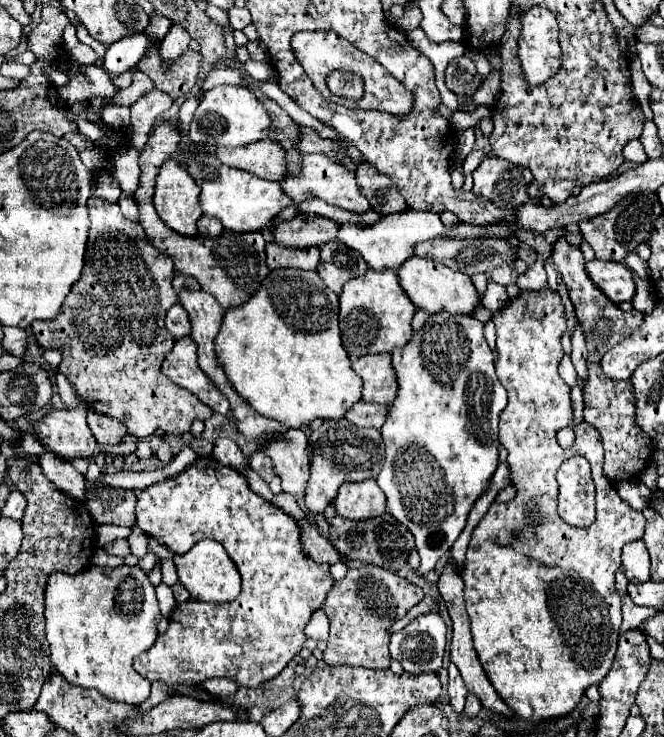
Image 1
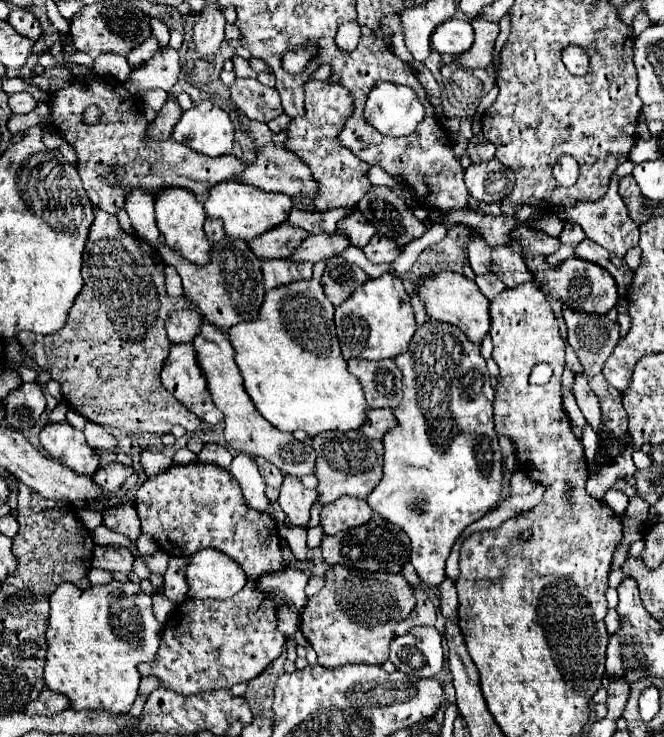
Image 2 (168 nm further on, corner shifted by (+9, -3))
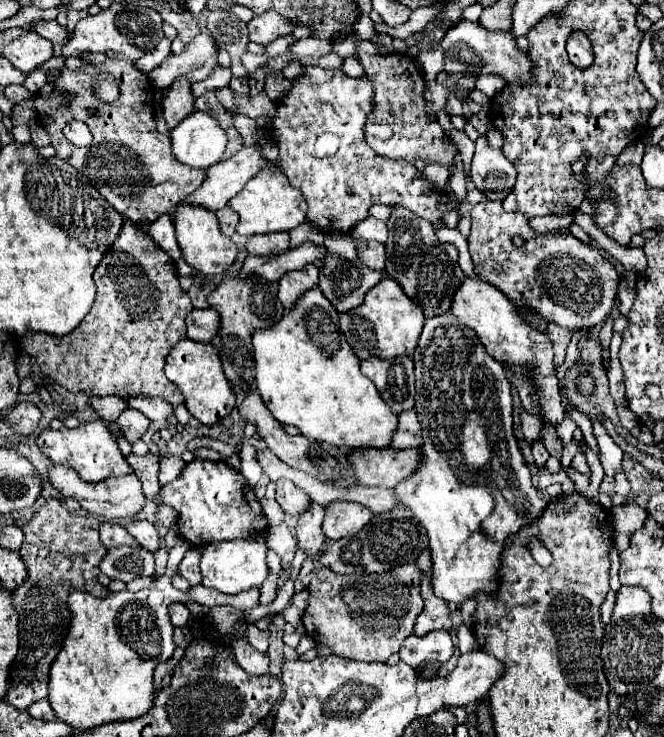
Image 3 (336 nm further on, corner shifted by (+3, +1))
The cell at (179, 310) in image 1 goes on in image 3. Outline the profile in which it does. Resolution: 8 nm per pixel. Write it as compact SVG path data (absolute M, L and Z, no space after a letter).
M214 308L206 310L192 310L186 318L188 324L188 338L196 342L210 342L218 334L220 316Z

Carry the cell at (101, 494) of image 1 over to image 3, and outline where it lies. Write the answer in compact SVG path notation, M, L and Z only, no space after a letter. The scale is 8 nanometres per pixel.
M138 520L138 522L130 522L126 528L136 538L136 542L144 546L148 552L156 552L160 548L160 532L156 530L154 524Z

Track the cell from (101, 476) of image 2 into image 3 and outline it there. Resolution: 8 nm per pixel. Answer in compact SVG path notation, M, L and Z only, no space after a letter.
M131 453L126 459L129 464L132 464L132 468L138 474L138 478L142 480L145 496L153 501L160 491L160 484L158 484L160 456L150 453L145 456L137 456Z

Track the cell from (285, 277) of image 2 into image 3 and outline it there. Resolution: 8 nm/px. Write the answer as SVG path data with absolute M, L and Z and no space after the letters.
M306 264L306 268L286 272L286 276L280 278L278 298L284 304L284 308L290 310L290 308L294 308L298 298L302 298L316 284L318 284L318 268L314 264Z

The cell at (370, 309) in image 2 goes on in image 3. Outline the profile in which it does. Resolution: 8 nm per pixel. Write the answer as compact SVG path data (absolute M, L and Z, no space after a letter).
M382 278L378 286L374 286L360 308L352 312L344 312L340 316L340 328L360 360L378 356L378 358L396 358L396 356L410 356L418 344L420 332L424 326L422 308L414 304L400 288L398 282L390 278Z

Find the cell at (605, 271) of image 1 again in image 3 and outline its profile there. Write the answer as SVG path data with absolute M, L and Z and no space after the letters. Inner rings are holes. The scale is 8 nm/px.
M482 200L472 208L472 232L468 236L468 244L474 262L474 272L482 280L504 292L506 298L512 300L518 308L530 308L530 312L538 312L538 316L542 316L542 320L546 322L554 322L570 330L588 330L600 324L614 306L620 282L614 264L590 244L584 244L574 238L568 228L538 234L530 226L528 216L522 216L518 212L504 212L502 202ZM514 236L524 238L524 246L514 246Z

